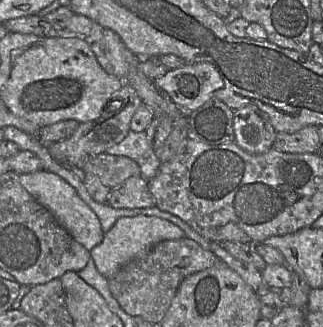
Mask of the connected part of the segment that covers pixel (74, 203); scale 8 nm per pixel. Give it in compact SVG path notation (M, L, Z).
M40 170L30 174L19 175L19 182L23 188L43 207L48 209L56 221L87 250L91 251L104 238L98 216L80 198L77 191L64 179L55 173Z

